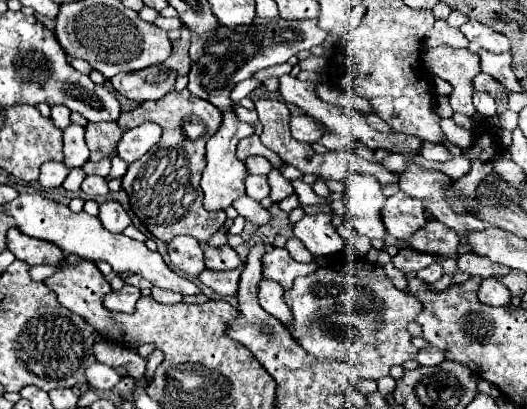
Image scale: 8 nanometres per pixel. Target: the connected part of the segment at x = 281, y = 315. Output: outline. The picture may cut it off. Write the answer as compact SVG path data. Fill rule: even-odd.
M262 279L258 285L258 297L260 297L260 305L274 315L280 323L284 323L286 327L290 327L292 323L292 311L288 309L286 301L284 301L284 291L280 285L276 285L276 281L270 279Z

